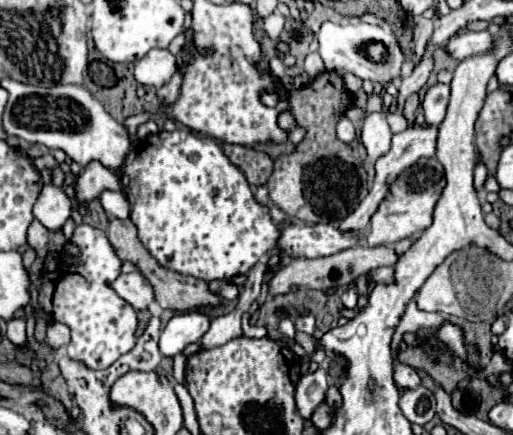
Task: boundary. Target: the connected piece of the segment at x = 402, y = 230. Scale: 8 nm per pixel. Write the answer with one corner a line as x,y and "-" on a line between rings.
437,158
431,160
419,160
407,172
401,172
395,178
395,184
391,184
389,194
385,196
383,204
379,204
375,216
371,216
371,228
367,232
367,244
371,248
379,244
393,244
403,238
415,236
423,232
431,224
433,208
445,188
445,176
443,176
443,166
439,164

